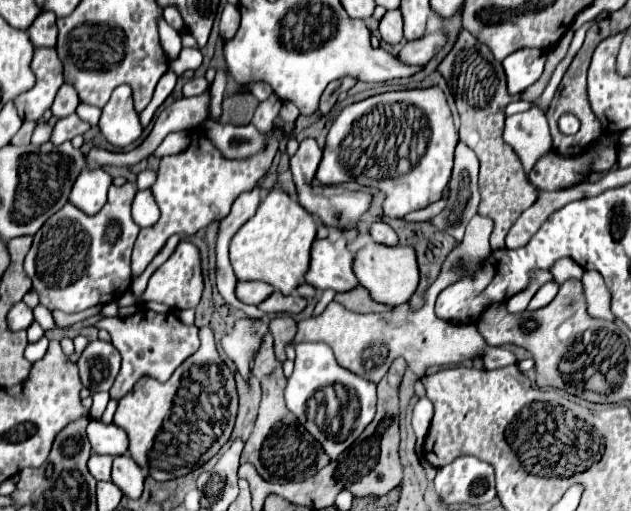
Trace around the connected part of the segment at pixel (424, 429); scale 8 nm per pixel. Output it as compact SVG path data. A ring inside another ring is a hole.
M423 397L417 401L417 405L413 409L413 431L417 435L417 453L419 455L423 451L423 439L429 433L431 419L433 419L433 403L427 397Z

